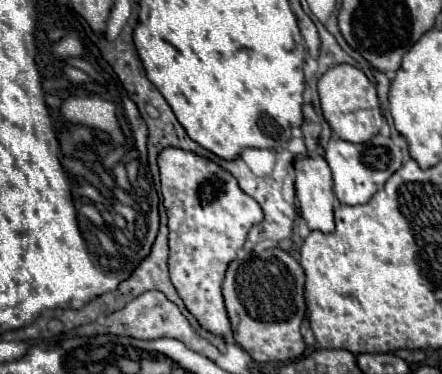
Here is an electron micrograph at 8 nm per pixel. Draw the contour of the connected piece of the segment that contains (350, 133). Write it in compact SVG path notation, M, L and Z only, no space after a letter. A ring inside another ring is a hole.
M336 64L318 80L318 94L324 120L330 124L332 132L340 140L348 140L352 144L364 144L380 132L382 112L376 96L376 86L366 78L362 70L350 64Z

